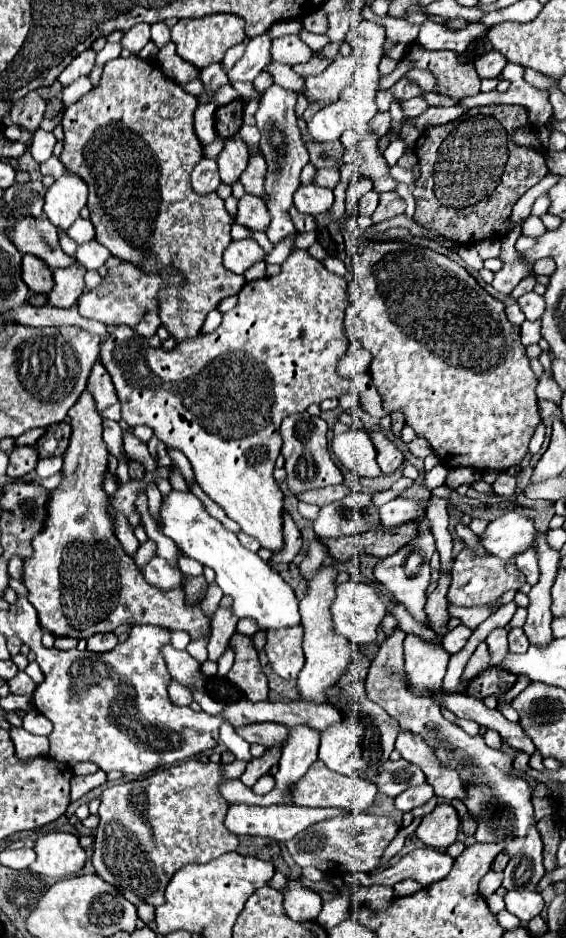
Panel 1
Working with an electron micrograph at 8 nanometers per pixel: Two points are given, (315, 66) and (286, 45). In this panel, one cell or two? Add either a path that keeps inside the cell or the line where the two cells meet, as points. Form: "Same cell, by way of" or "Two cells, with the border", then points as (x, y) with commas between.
Two cells, with the border (292, 67), (296, 66), (297, 64), (304, 64), (305, 62), (309, 62), (309, 60), (311, 60), (315, 53)

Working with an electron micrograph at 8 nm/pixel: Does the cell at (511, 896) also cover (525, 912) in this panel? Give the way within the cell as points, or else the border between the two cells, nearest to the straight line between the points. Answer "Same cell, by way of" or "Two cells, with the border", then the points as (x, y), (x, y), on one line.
Same cell, by way of (516, 906)

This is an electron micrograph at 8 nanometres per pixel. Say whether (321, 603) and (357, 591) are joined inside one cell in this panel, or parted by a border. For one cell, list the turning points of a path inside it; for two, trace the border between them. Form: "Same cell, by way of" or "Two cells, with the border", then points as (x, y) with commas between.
Two cells, with the border (336, 585), (336, 598), (331, 608), (334, 633), (347, 638), (358, 649)

